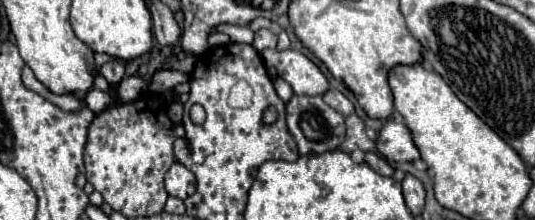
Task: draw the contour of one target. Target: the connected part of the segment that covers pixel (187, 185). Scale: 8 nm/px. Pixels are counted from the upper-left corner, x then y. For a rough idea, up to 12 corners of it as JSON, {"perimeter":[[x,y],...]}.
{"perimeter":[[175,162],[165,174],[165,190],[175,198],[195,192],[195,176]]}

